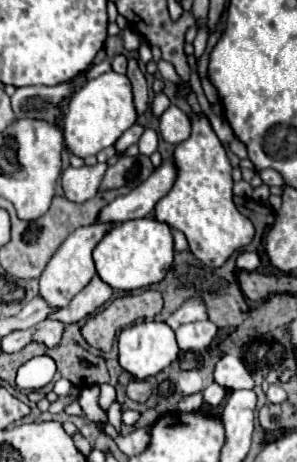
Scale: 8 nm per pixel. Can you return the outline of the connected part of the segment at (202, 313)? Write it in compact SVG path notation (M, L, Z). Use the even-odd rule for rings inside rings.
M190 300L186 304L182 304L168 320L166 324L176 330L178 326L182 324L188 324L188 322L196 322L196 320L206 320L206 306L202 306L200 300Z

